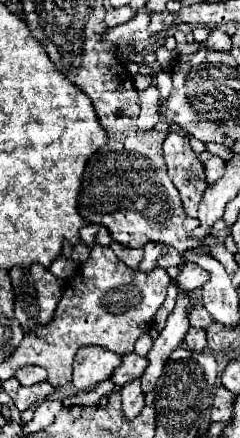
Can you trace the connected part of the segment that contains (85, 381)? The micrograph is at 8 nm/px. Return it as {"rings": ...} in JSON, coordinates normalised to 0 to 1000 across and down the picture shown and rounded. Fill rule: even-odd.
{"rings":[[[333,792],[308,820],[300,879],[317,888],[383,888],[417,870],[442,870],[500,833],[508,815],[417,792]]]}

